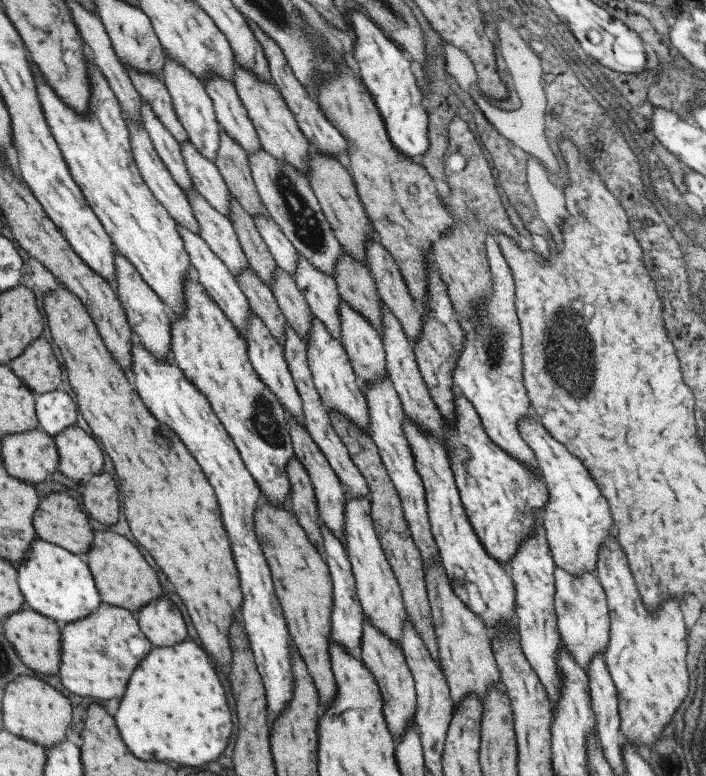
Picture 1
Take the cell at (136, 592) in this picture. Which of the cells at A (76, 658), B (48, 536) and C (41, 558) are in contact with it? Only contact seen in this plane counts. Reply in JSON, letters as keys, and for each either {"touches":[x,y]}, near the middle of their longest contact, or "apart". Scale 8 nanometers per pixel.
{"A":{"touches":[118,606]},"B":{"touches":[89,544]},"C":{"touches":[92,578]}}

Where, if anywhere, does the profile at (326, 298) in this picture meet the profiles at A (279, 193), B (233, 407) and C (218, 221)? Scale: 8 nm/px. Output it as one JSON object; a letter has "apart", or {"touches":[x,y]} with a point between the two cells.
{"A":{"touches":[313,265]},"B":"apart","C":"apart"}

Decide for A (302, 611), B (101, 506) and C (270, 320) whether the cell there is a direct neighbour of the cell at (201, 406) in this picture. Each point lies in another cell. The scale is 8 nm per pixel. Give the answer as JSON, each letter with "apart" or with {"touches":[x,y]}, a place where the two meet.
{"A":{"touches":[268,568]},"B":"apart","C":"apart"}

